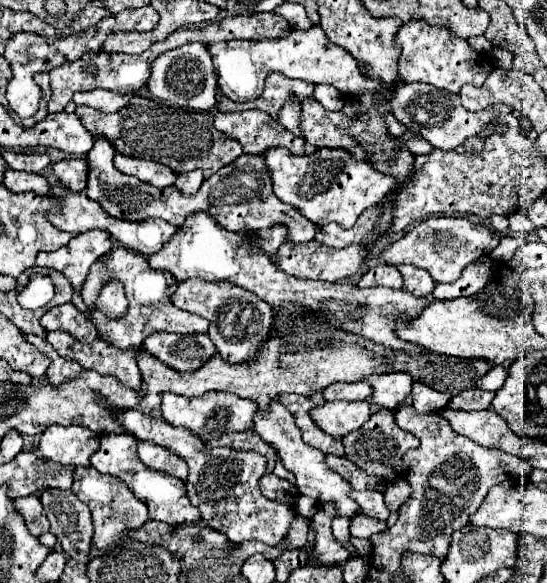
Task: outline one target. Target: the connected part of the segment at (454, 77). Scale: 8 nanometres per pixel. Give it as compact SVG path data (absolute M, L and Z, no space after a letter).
M412 20L408 24L402 24L396 32L394 42L402 50L398 60L398 84L426 82L458 94L460 88L466 84L480 88L494 70L480 66L482 56L468 44L468 40L454 36L454 32L448 32L448 28L444 26L432 26L424 20Z

